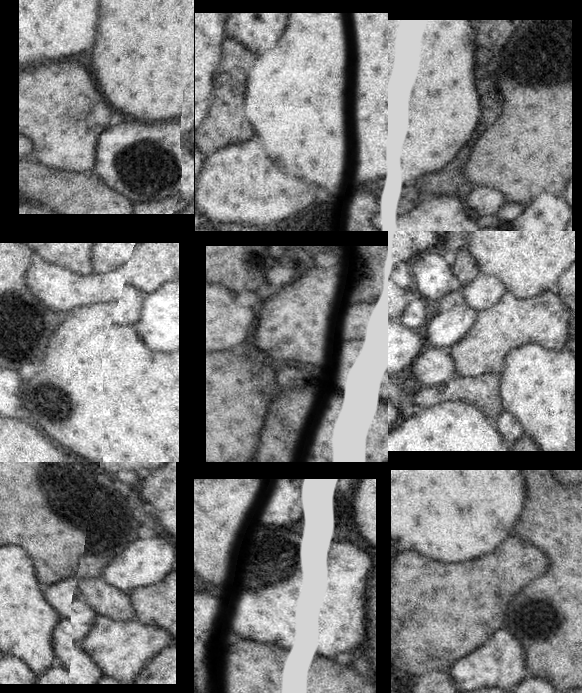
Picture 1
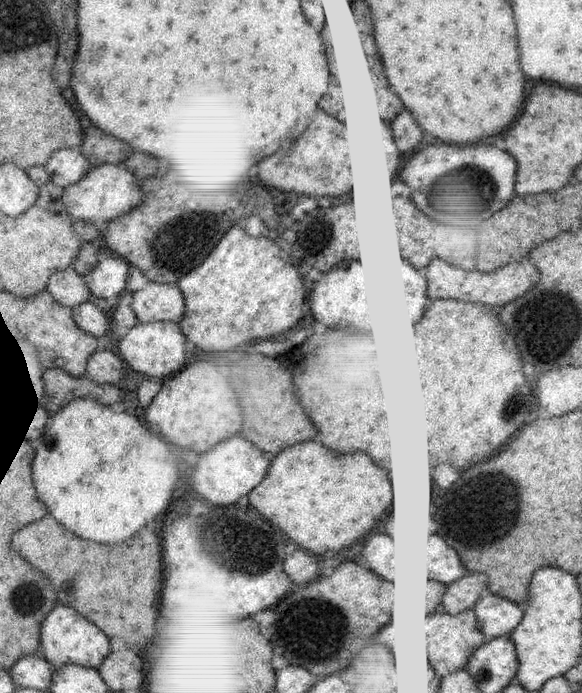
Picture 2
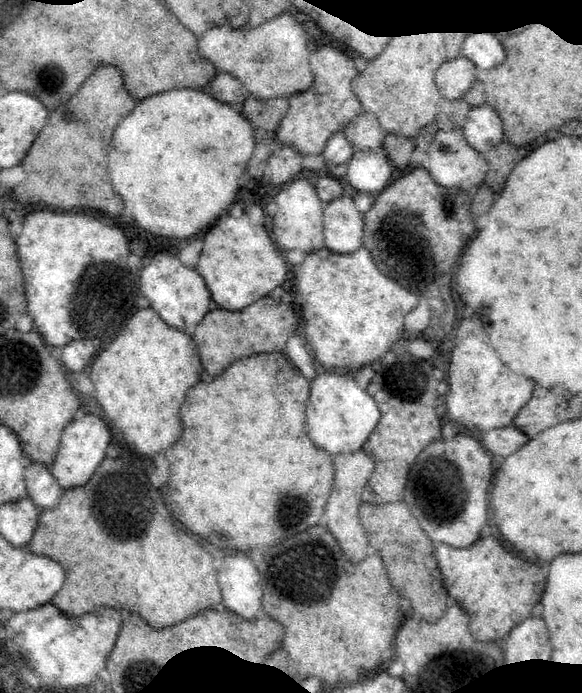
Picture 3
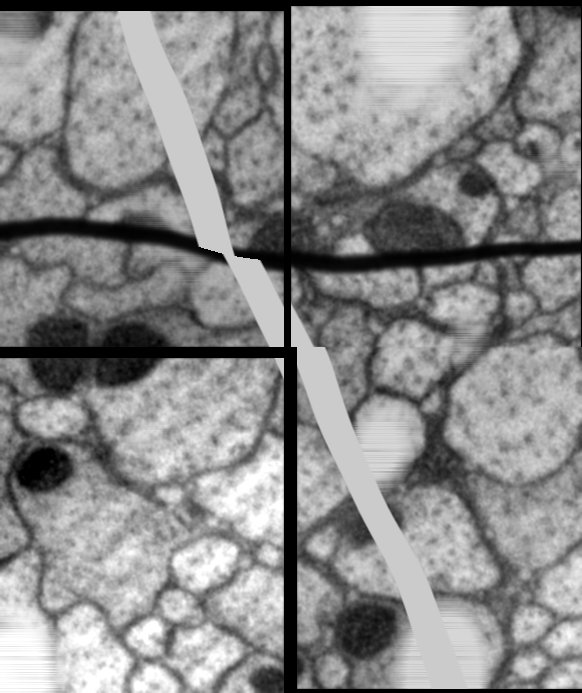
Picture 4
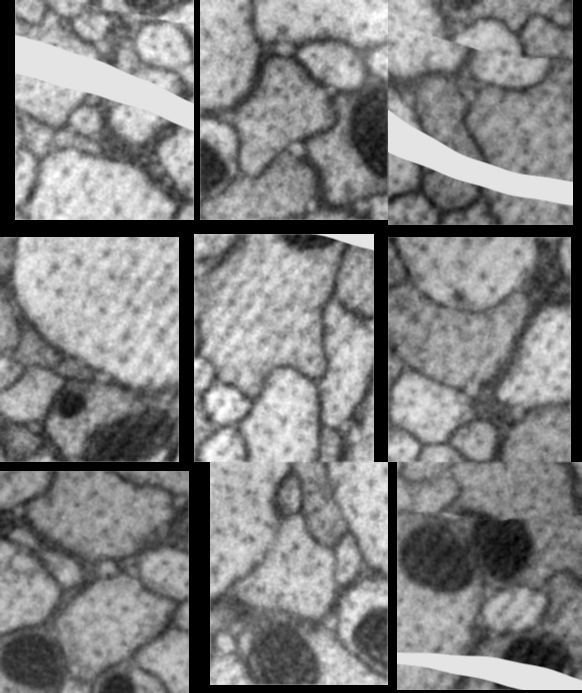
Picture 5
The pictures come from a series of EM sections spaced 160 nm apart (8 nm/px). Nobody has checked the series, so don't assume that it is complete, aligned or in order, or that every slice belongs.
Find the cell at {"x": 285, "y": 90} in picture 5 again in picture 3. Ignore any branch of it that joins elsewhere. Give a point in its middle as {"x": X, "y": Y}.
{"x": 498, "y": 589}

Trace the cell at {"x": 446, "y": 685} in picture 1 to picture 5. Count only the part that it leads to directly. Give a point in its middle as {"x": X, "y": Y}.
{"x": 479, "y": 440}

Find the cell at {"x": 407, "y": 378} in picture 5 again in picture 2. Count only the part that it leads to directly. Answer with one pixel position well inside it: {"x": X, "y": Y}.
{"x": 67, "y": 638}

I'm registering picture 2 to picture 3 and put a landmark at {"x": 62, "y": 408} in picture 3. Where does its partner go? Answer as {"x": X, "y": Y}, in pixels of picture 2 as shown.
{"x": 340, "y": 577}

